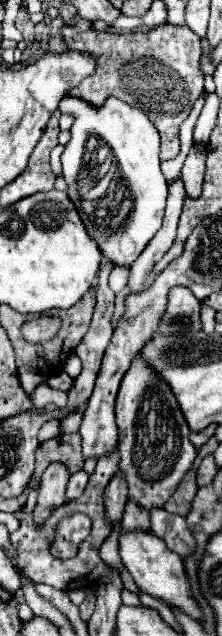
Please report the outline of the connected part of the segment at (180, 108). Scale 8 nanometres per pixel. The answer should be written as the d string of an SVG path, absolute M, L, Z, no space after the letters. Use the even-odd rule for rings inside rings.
M163 23L145 33L75 31L65 25L63 37L69 49L91 55L97 65L93 75L73 87L69 95L85 99L91 105L101 105L107 97L117 97L141 109L161 135L161 161L175 159L179 155L179 127L189 117L197 97L205 91L199 69L201 37L187 25L177 27L171 23Z

